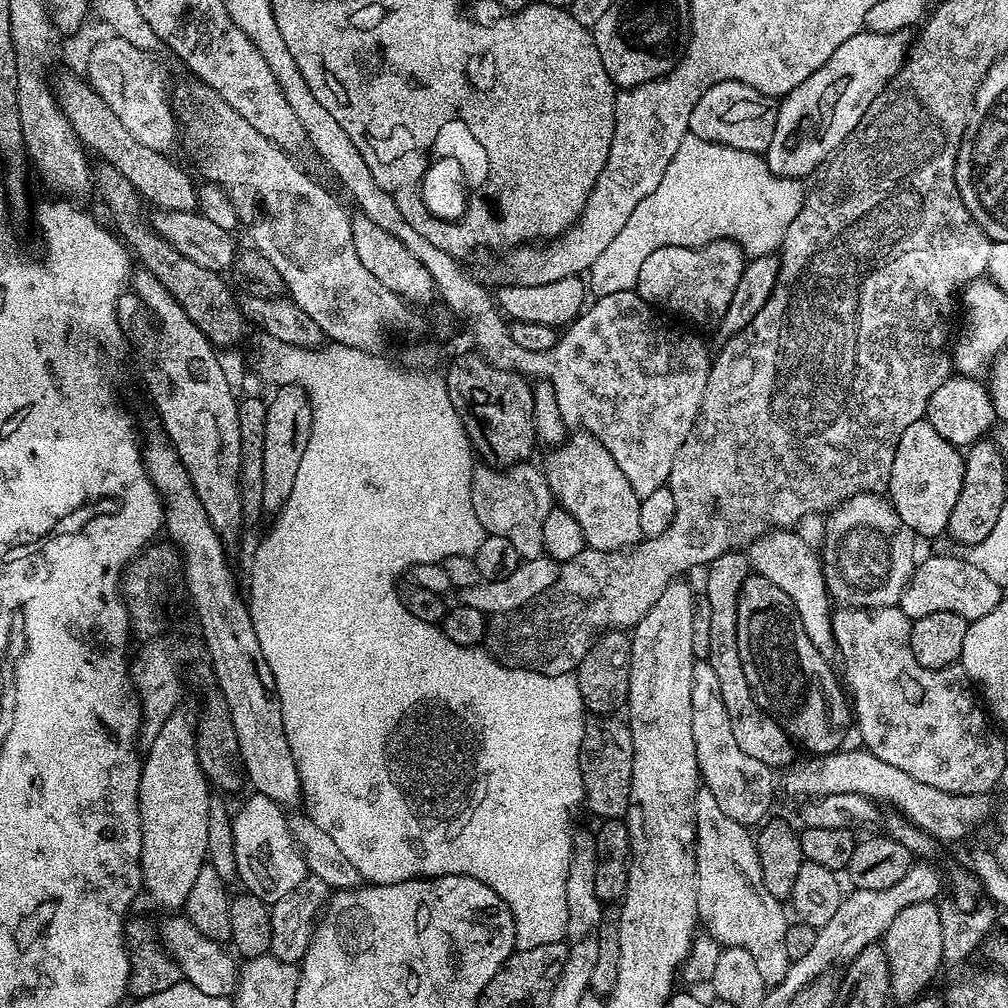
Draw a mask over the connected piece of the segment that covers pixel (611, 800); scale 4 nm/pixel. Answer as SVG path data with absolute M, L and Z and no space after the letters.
M592 714L584 721L584 737L580 747L580 769L584 783L586 808L604 820L627 817L630 782L634 766L634 742L623 719L612 714Z

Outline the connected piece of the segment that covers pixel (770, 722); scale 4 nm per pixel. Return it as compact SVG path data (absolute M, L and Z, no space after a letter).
M740 550L723 552L712 564L707 565L706 572L708 577L704 580L702 592L710 602L710 654L707 661L710 666L714 666L714 675L718 677L722 702L726 702L726 714L730 718L730 730L734 730L734 739L738 741L738 746L744 753L750 754L750 758L758 758L758 762L773 770L787 769L797 759L797 745L773 716L769 716L756 705L750 682L746 682L746 670L742 670L742 658L738 654L738 594L742 590L742 582L746 582L750 575L747 555Z

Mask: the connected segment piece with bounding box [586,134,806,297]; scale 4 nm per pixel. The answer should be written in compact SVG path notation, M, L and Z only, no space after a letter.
M691 134L685 136L678 146L662 182L638 206L626 221L626 226L610 241L610 246L602 250L602 255L592 263L586 273L586 284L597 297L618 292L633 291L638 282L638 270L642 262L662 246L690 246L697 248L711 240L733 240L745 257L769 256L775 253L790 230L790 222L798 218L806 188L799 179L790 176L775 176L767 159L759 152L747 152L737 148L727 148L725 144L712 144Z

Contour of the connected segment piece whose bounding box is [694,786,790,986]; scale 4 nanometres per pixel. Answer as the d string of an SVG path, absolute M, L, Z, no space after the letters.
M703 786L694 798L694 826L699 923L703 927L705 924L707 935L724 948L750 950L765 985L780 984L782 978L786 978L790 963L786 952L790 916L782 901L766 890L753 833L745 825L734 822L730 814L725 814L714 794Z

